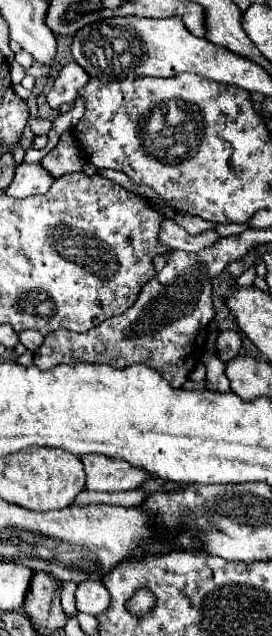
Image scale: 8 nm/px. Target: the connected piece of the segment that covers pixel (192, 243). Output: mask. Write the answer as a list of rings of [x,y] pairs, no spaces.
[[[153,205],[153,207],[155,207],[159,213],[163,213],[163,217],[165,217],[165,221],[163,221],[165,225],[163,225],[163,231],[161,231],[159,239],[161,239],[165,245],[169,245],[171,249],[201,251],[205,245],[209,247],[209,245],[213,245],[213,243],[219,239],[219,235],[217,235],[215,231],[203,231],[201,235],[189,235],[183,227],[179,227],[173,219],[169,219],[159,205]]]

